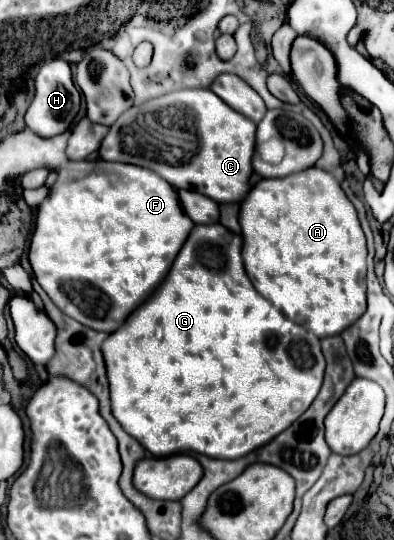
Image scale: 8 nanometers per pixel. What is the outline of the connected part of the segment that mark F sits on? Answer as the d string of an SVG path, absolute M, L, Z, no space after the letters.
M96 159L96 161L68 161L58 171L58 181L52 185L48 197L38 207L36 227L34 227L34 233L32 233L32 239L30 239L30 265L32 265L32 271L34 271L34 275L36 275L38 283L40 283L40 287L50 295L50 299L54 301L54 305L62 313L66 313L68 317L76 319L78 323L82 323L82 325L86 325L86 327L90 327L94 331L112 333L164 281L164 277L168 275L180 247L188 239L192 227L194 227L192 219L188 219L188 215L180 207L178 191L170 183L166 183L160 175L156 175L154 171L138 167L138 165L128 165L128 163L108 163L108 161L102 161L102 159Z

